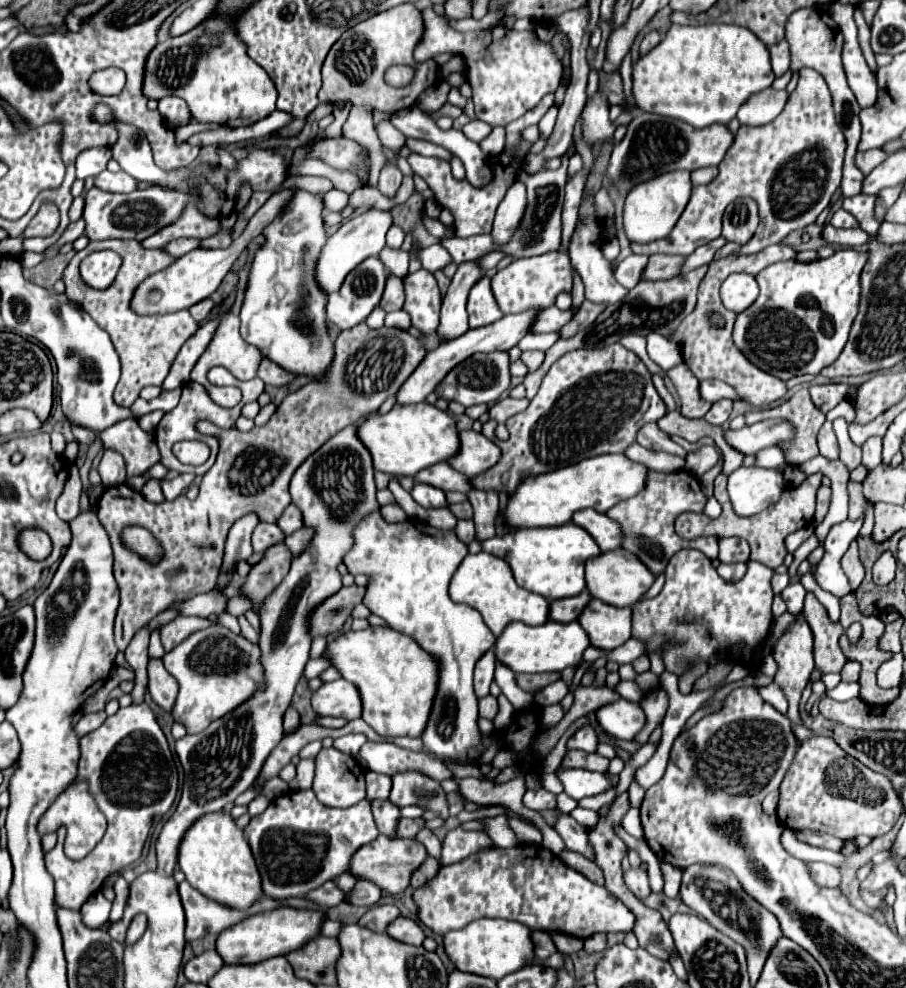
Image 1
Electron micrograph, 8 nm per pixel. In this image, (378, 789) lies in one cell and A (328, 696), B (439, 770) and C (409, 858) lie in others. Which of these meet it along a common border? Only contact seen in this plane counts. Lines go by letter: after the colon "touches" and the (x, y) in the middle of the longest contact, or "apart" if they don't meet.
A: apart
B: touches (378, 772)
C: apart

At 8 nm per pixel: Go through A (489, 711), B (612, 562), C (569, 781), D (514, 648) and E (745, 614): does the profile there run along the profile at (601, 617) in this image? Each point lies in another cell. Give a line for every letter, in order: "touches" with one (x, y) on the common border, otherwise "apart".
A: apart
B: touches (610, 604)
C: apart
D: touches (585, 632)
E: touches (631, 621)

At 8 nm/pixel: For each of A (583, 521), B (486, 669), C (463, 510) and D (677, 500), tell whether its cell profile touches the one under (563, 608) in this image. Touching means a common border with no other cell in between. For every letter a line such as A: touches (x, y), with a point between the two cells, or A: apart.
A: apart
B: apart
C: apart
D: apart

